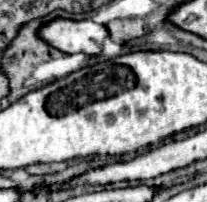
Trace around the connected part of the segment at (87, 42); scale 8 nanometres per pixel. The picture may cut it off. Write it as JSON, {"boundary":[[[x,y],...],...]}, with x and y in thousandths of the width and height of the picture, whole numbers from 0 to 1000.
{"boundary":[[[261,94],[222,114],[193,153],[203,193],[251,233],[309,262],[415,262],[473,272],[493,252],[502,193],[531,173],[522,144],[435,94],[338,104],[338,94]]]}

